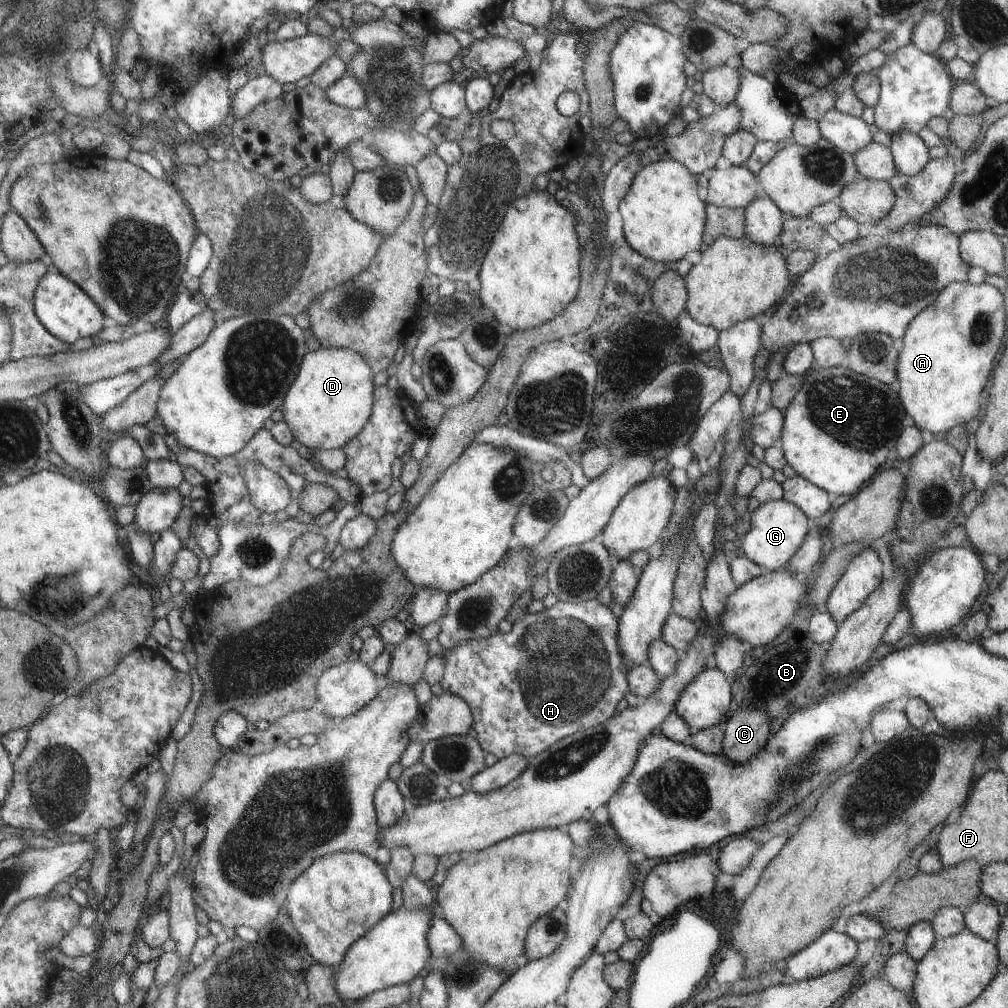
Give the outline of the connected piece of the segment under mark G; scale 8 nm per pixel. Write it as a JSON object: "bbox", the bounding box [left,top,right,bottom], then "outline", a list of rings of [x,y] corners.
{"bbox":[737,500,811,571],"outline":[[[770,500],[761,503],[754,512],[751,512],[750,530],[741,533],[737,545],[742,554],[756,565],[764,566],[769,571],[784,569],[792,556],[800,549],[806,536],[811,532],[808,528],[806,514],[786,500]]]}

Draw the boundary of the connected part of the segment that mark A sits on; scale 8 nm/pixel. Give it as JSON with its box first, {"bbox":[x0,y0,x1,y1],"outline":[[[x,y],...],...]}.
{"bbox":[891,282,1007,460],"outline":[[[956,282],[950,284],[947,288],[944,288],[939,296],[936,296],[936,300],[932,302],[927,308],[924,308],[922,312],[918,314],[908,326],[906,333],[902,336],[902,349],[899,351],[896,360],[896,379],[900,388],[898,388],[898,399],[901,403],[901,408],[907,416],[910,416],[914,421],[914,425],[909,428],[905,428],[900,434],[898,441],[896,442],[895,448],[892,450],[891,456],[896,460],[909,460],[912,458],[920,448],[922,448],[923,438],[920,431],[927,430],[932,434],[942,434],[946,433],[948,430],[956,427],[957,425],[966,425],[970,423],[973,419],[977,419],[983,413],[983,402],[984,397],[987,394],[988,386],[990,385],[991,376],[993,375],[993,368],[998,360],[999,354],[1002,352],[1003,339],[1006,335],[1007,319],[1005,318],[1005,305],[1003,302],[1003,295],[1000,290],[997,290],[994,286],[989,286],[988,284],[981,283],[978,285],[972,285],[971,283]]]}

